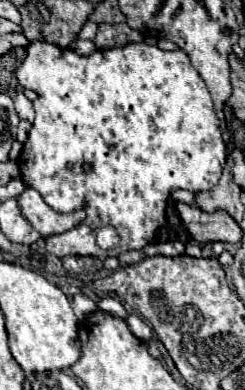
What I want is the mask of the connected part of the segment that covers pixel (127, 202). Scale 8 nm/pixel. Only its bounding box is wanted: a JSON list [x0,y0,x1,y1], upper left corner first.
[17,41,227,259]

